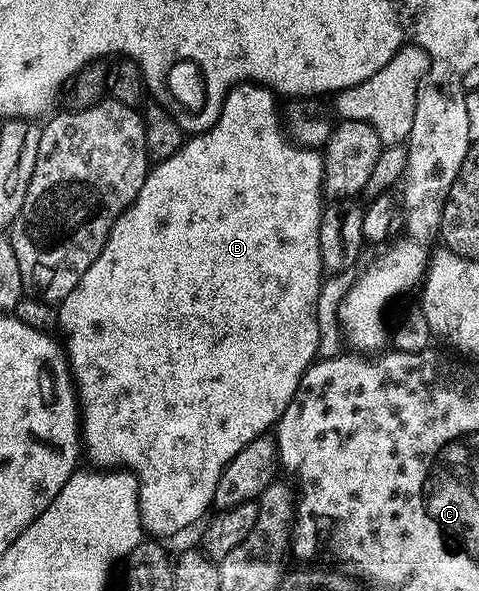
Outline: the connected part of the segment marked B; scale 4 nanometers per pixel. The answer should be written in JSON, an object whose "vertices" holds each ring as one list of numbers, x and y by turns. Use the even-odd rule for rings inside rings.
{"vertices":[[243,82,232,88,222,104,218,121,209,130,191,135,172,158,157,161,147,171,140,194,112,226,100,258,88,266,72,294,57,305,58,326,61,335,66,335,64,351,78,397,80,444,85,459,87,456,98,470,125,470,137,476,142,527,154,538,174,536,207,515,206,507,213,505,216,482,220,482,220,474,228,462,252,438,277,425,288,406,290,393,296,390,298,377,306,373,308,362,316,356,314,306,324,283,320,262,320,218,324,207,322,158,317,151,301,147,283,135,280,108,274,105,274,100,275,93,261,84]]}

